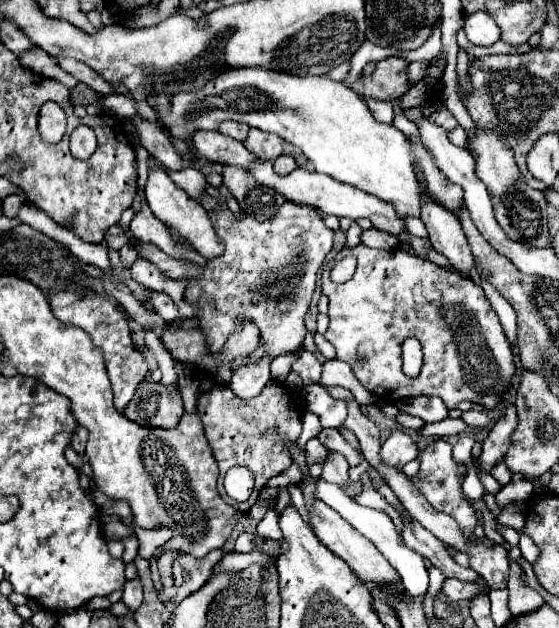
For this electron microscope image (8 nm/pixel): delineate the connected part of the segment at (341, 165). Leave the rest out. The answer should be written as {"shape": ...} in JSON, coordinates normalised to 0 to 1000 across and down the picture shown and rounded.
{"shape":[[[485,110],[406,113],[349,148],[317,148],[306,158],[281,151],[277,174],[292,202],[335,225],[349,205],[388,205],[388,199],[406,189],[492,212],[535,234],[564,272],[682,314],[682,320],[692,320],[714,336],[721,352],[728,346],[753,346],[757,314],[796,326],[796,333],[814,342],[821,342],[828,330],[828,301],[810,295],[796,275],[782,269],[778,253],[750,225],[725,218],[725,212],[703,199],[674,193],[657,164],[631,142],[581,119],[535,123]]]}

